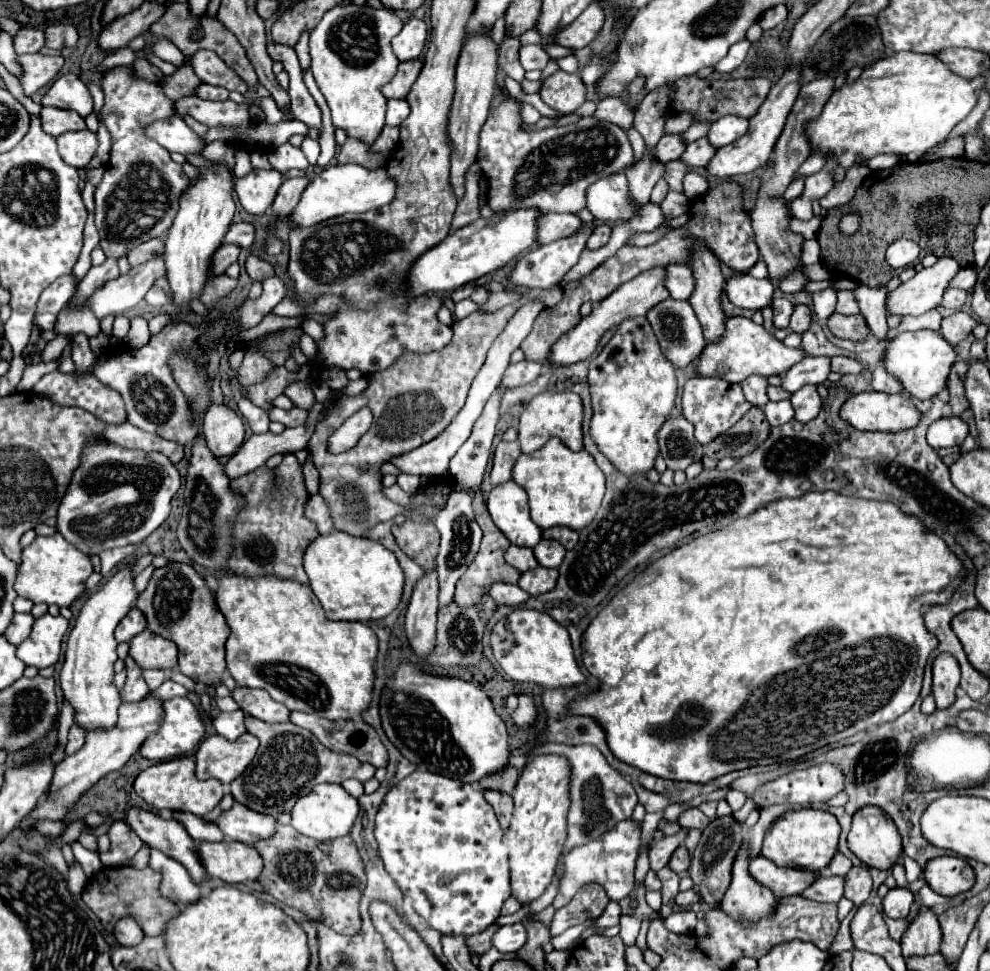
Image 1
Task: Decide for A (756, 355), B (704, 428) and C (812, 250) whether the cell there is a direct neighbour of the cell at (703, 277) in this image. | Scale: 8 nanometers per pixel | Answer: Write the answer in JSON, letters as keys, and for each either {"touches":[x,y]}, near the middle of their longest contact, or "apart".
{"A":{"touches":[723,333]},"B":"apart","C":"apart"}

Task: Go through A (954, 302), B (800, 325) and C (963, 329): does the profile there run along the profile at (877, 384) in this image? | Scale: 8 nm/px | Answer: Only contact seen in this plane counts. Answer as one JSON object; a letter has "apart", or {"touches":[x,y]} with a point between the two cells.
{"A":"apart","B":"apart","C":"apart"}

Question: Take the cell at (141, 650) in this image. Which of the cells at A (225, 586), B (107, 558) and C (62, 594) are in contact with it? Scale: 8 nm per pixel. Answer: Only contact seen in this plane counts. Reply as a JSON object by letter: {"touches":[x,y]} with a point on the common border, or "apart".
{"A":"apart","B":"apart","C":"apart"}

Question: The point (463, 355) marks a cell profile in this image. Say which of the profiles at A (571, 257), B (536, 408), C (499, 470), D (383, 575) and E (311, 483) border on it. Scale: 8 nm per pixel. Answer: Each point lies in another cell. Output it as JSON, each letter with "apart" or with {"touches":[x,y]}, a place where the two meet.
{"A":{"touches":[539,288]},"B":"apart","C":"apart","D":{"touches":[349,533]},"E":{"touches":[317,472]}}

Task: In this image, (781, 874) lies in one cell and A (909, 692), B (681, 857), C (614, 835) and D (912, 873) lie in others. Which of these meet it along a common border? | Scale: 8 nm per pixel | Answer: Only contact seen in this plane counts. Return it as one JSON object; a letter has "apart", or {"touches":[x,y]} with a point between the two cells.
{"A":"apart","B":"apart","C":"apart","D":"apart"}

